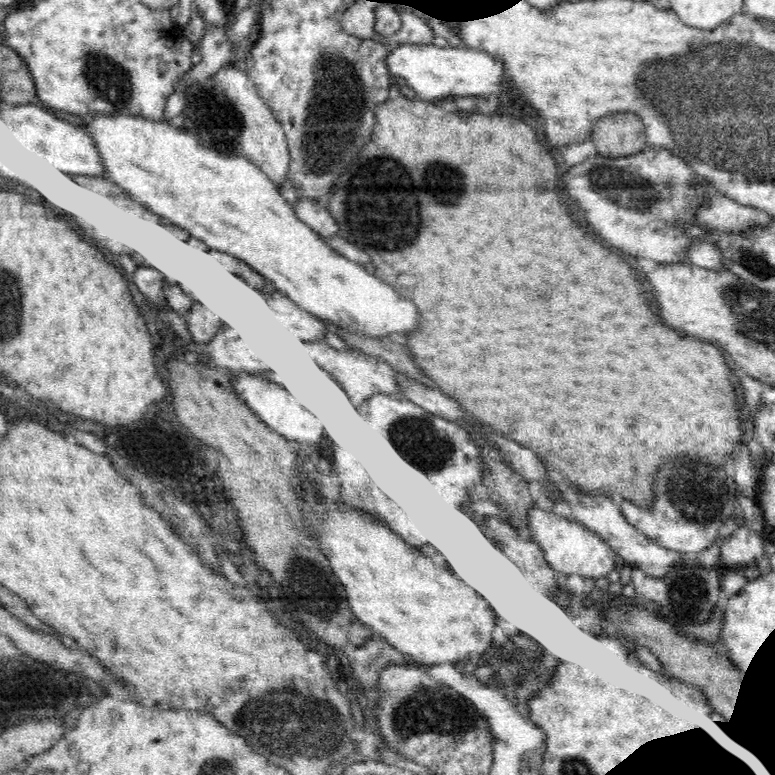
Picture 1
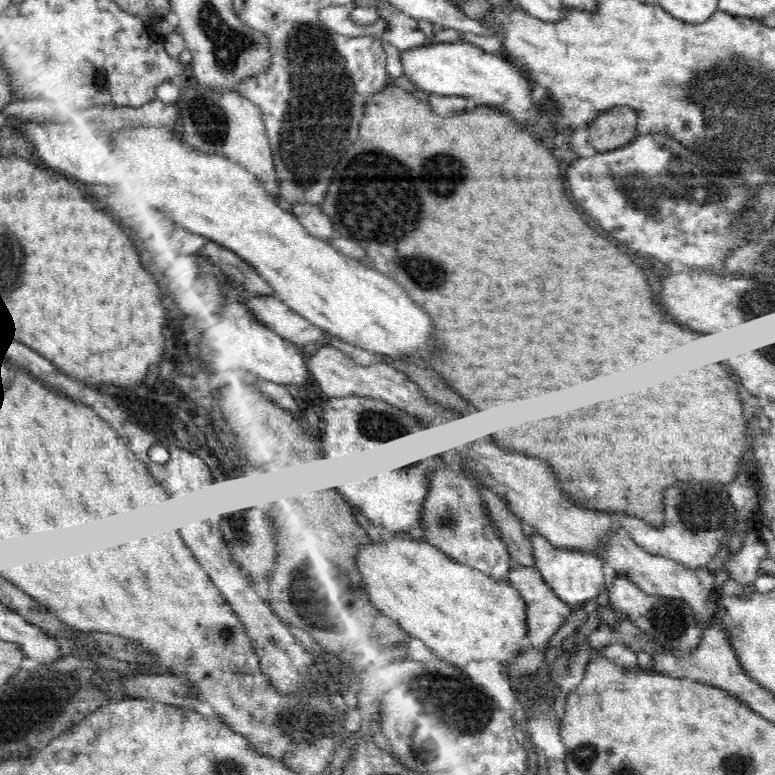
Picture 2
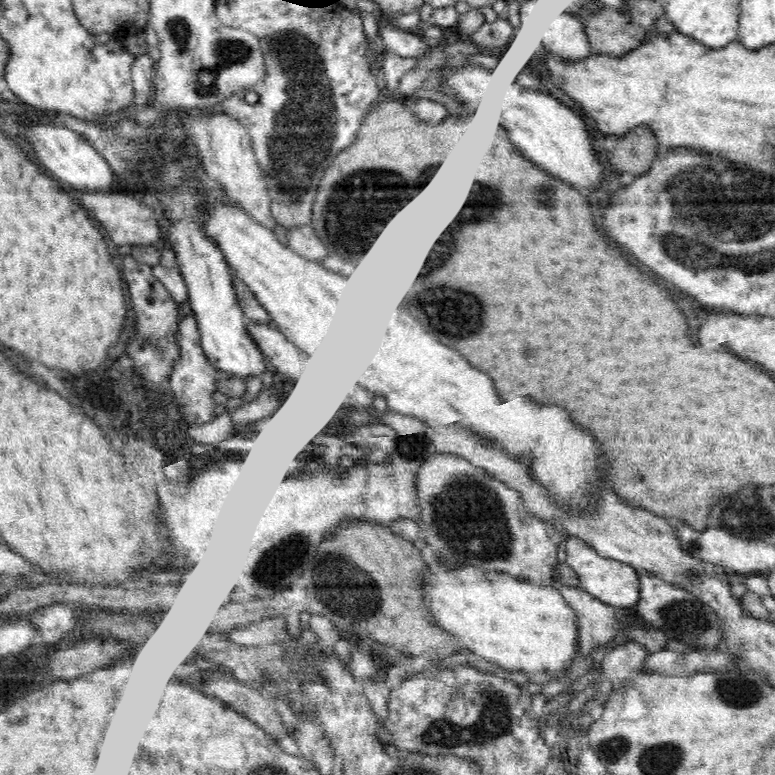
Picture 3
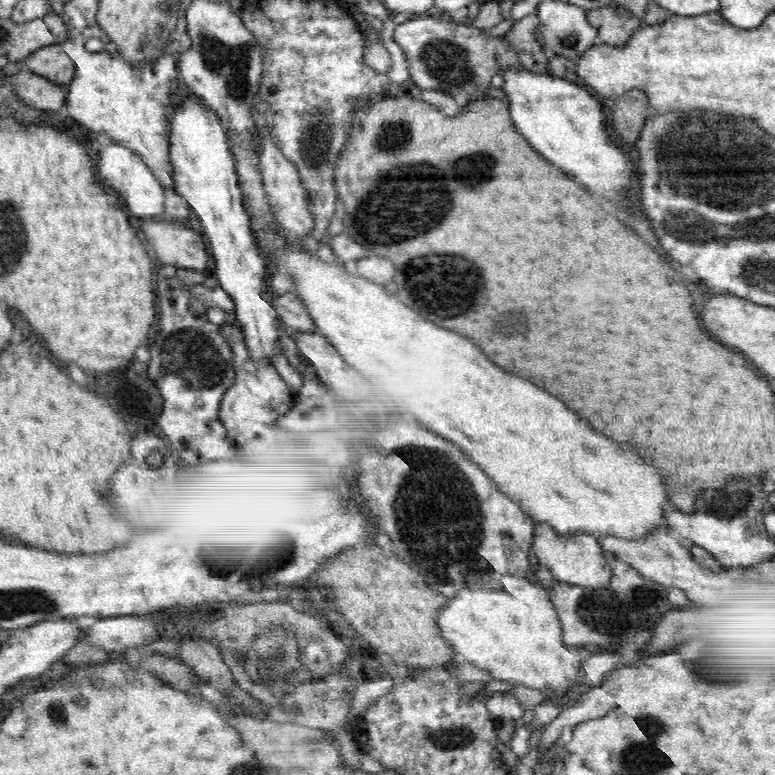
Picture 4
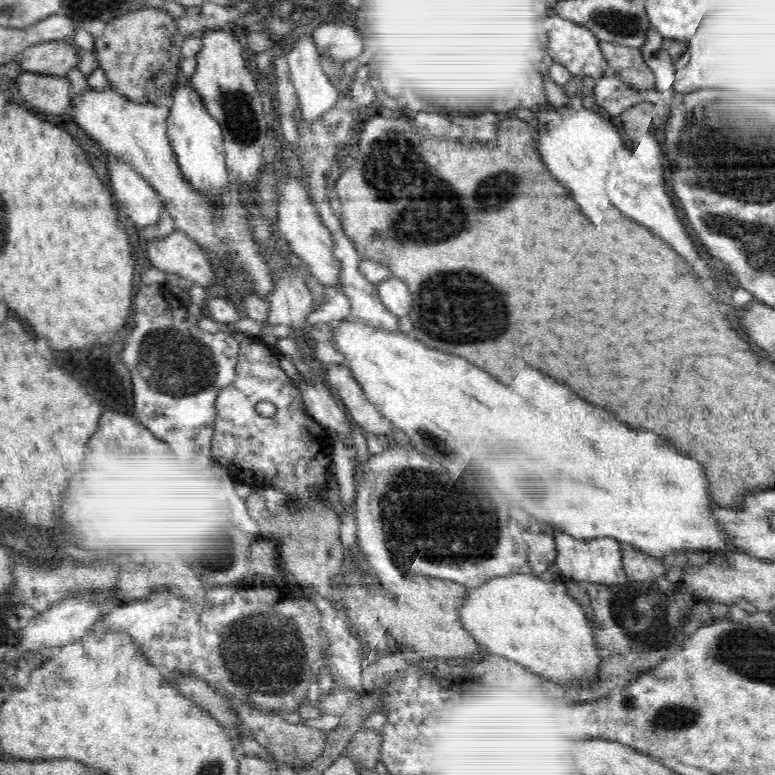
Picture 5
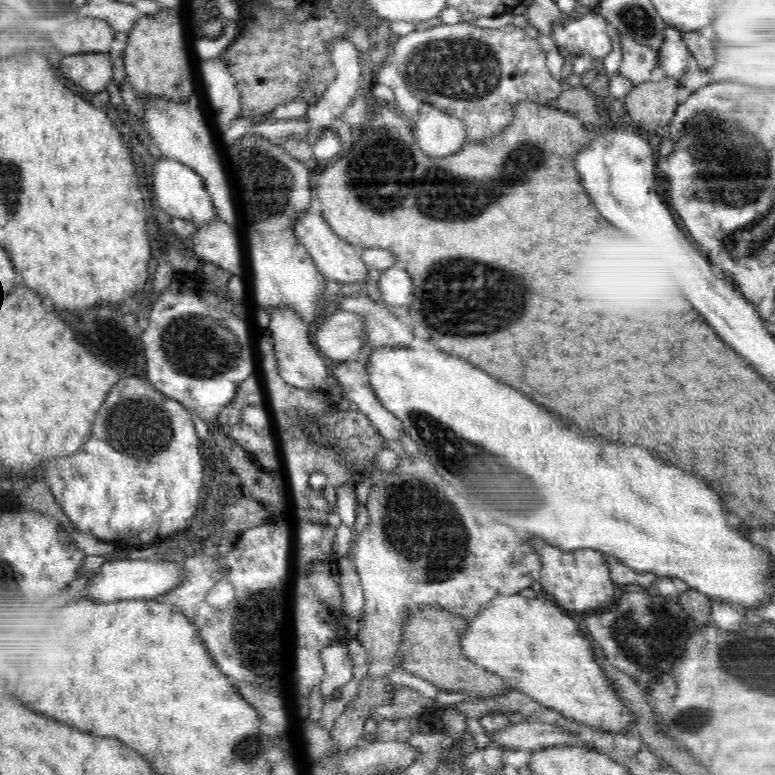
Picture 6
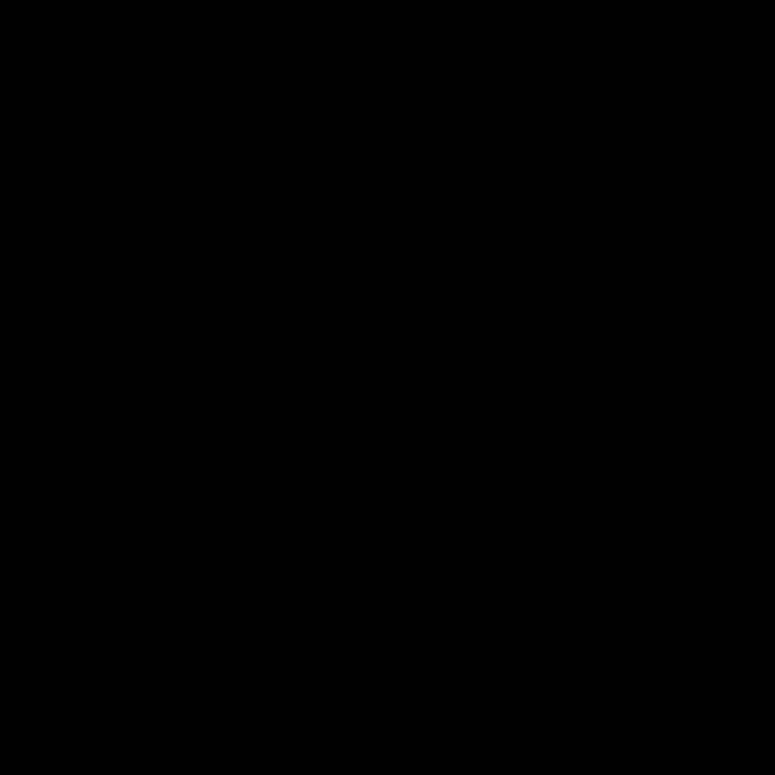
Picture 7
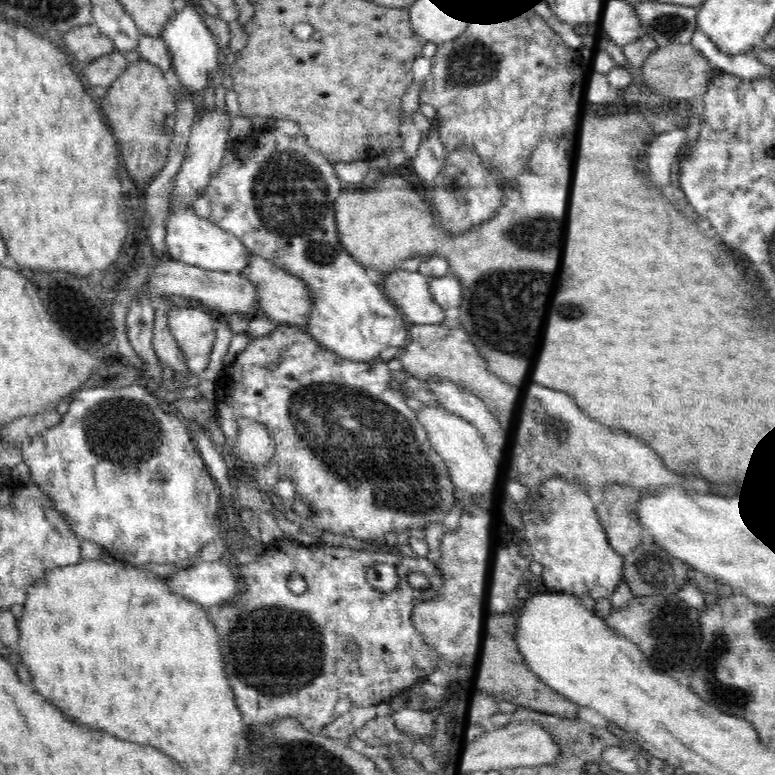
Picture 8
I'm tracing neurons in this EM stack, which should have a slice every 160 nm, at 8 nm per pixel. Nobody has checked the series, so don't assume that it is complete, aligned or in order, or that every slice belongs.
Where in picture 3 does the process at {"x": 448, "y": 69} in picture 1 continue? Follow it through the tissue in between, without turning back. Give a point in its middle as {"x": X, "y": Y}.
{"x": 554, "y": 138}

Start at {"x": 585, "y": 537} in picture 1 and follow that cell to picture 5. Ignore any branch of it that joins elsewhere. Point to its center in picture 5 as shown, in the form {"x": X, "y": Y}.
{"x": 587, "y": 561}

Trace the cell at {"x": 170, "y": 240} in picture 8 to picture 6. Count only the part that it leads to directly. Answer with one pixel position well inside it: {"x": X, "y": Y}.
{"x": 180, "y": 192}

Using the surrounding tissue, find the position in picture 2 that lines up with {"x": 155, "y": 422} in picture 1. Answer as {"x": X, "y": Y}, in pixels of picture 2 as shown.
{"x": 167, "y": 399}

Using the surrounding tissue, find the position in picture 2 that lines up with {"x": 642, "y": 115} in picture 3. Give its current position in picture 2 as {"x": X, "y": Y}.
{"x": 629, "y": 88}

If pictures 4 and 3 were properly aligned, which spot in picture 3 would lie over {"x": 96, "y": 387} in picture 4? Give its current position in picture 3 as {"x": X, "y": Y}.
{"x": 57, "y": 370}

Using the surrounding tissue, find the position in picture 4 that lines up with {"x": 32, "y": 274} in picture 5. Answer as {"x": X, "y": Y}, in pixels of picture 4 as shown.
{"x": 47, "y": 271}

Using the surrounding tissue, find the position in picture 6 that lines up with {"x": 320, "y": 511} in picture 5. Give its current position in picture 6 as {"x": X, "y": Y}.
{"x": 306, "y": 501}

